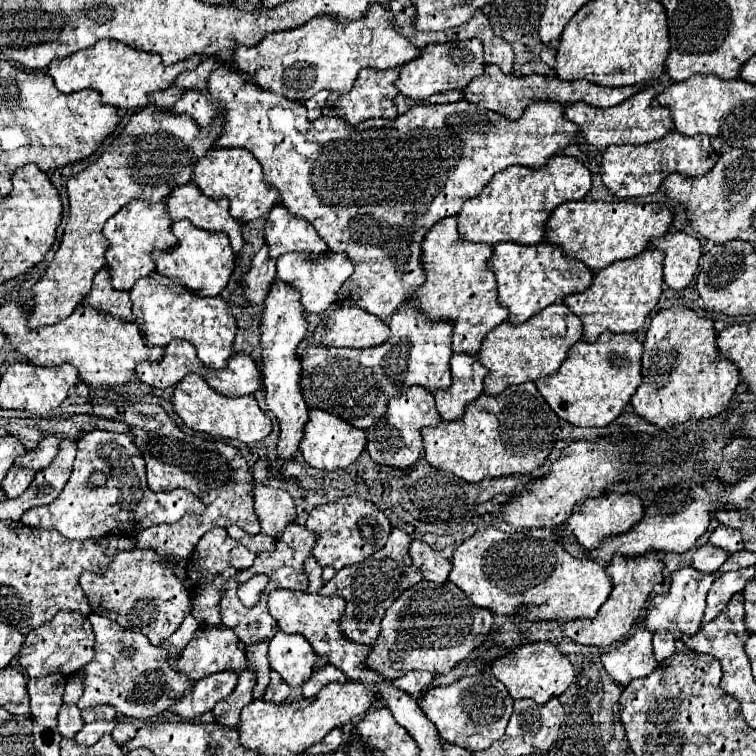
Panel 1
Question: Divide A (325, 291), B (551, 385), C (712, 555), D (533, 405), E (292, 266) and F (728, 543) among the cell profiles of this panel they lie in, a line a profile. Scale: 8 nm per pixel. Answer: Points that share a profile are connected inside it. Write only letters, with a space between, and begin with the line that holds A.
A E
B
C
D
F

